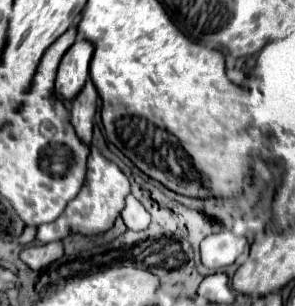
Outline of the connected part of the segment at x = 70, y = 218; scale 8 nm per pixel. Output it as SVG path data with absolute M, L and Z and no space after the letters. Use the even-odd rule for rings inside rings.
M92 147L92 155L88 159L88 177L82 191L68 203L68 207L56 221L40 225L36 239L40 239L42 243L50 243L50 241L62 241L70 233L80 233L80 235L104 233L112 229L116 217L122 213L122 205L128 193L130 193L128 177L112 161L104 159L96 147Z

